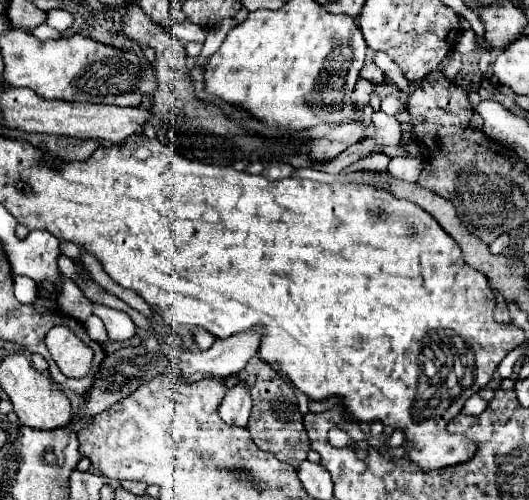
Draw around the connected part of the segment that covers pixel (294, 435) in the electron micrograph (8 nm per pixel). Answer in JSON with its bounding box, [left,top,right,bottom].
[224,357,310,467]

